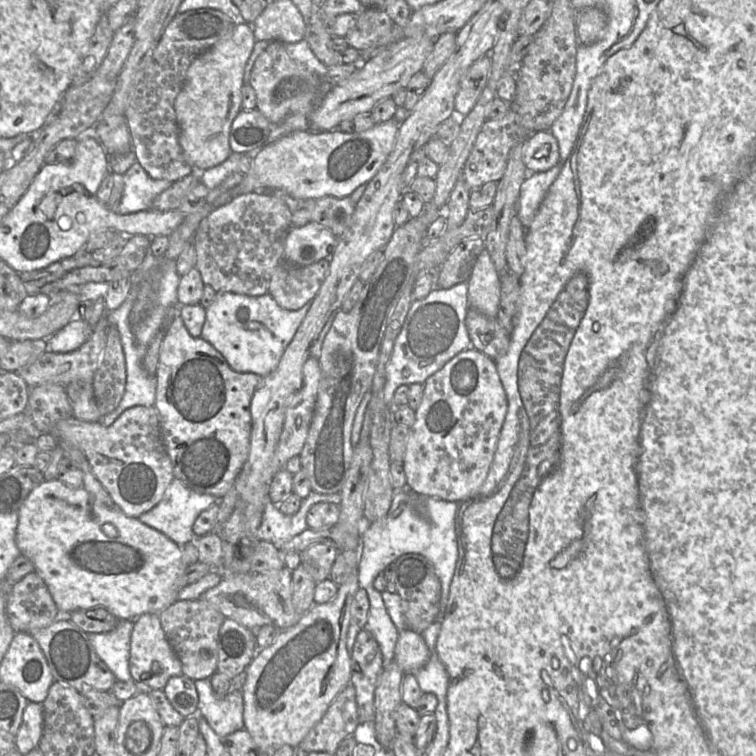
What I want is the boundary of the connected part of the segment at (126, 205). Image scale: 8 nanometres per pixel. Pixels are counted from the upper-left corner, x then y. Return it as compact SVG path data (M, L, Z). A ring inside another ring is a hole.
M134 163L123 175L124 190L119 214L129 214L151 209L154 199L173 183L151 178L143 167Z

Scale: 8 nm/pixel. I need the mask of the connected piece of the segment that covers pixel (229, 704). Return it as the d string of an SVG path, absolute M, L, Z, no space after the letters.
M210 679L195 680L195 686L199 697L198 714L206 719L220 738L244 728L244 702L240 688L233 688L224 696L218 696L212 689Z

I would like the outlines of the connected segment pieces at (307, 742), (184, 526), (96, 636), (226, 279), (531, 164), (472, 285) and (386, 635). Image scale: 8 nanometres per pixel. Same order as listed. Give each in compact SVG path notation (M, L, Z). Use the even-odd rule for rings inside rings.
M348 684L298 748L306 752L326 752L335 755L340 743L352 736L359 725L355 688Z
M174 477L160 502L138 519L183 547L193 541L192 528L196 518L216 502L214 496L197 493Z
M120 619L116 627L103 633L88 633L97 655L117 681L134 682L129 670L130 637L135 619Z
M249 192L214 208L200 221L193 235L195 267L200 272L204 284L210 285L216 292L229 291L249 296L268 293L272 273L284 258L284 242L292 227L291 215L286 204L272 192Z
M548 130L534 133L524 142L522 160L528 170L546 172L559 161L556 138Z
M486 249L478 256L468 282L469 309L497 317L500 303L500 274Z
M373 585L362 587L369 599L368 620L364 627L379 645L383 657L383 668L394 662L394 649L399 631L393 624L382 599L381 593Z

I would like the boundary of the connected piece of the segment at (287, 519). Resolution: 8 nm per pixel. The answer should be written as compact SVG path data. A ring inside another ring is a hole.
M311 491L305 499L301 500L297 513L291 516L284 515L279 511L277 505L268 501L256 532L257 539L269 542L279 549L282 544L308 529L306 514L314 504L319 502L340 505L340 493L326 495Z

